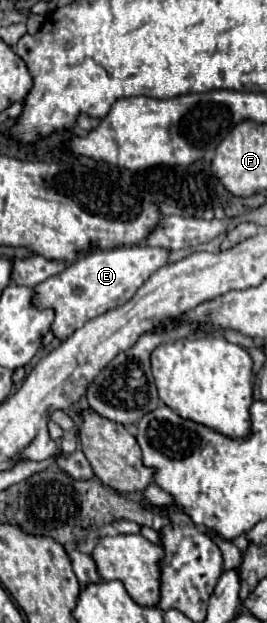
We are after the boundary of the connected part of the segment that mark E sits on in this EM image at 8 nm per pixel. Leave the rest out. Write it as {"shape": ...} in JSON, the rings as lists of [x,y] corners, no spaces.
{"shape":[[[122,246],[90,252],[84,258],[76,260],[72,266],[68,266],[68,270],[64,270],[62,274],[48,278],[48,282],[42,282],[40,286],[34,286],[34,304],[40,308],[54,308],[56,318],[52,322],[52,332],[58,340],[66,340],[88,320],[128,302],[142,286],[142,282],[146,282],[156,270],[160,270],[168,262],[170,250],[160,246]]]}

